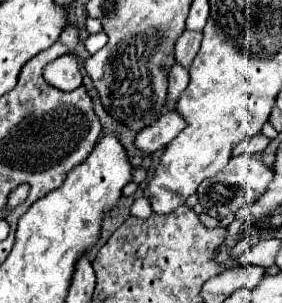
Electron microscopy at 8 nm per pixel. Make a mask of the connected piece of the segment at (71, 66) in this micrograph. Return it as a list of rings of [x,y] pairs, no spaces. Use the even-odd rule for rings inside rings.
[[[64,54],[60,58],[56,58],[54,62],[50,62],[44,68],[44,80],[46,84],[64,90],[64,92],[72,92],[76,88],[80,88],[82,84],[82,74],[78,70],[78,60],[72,54]]]

